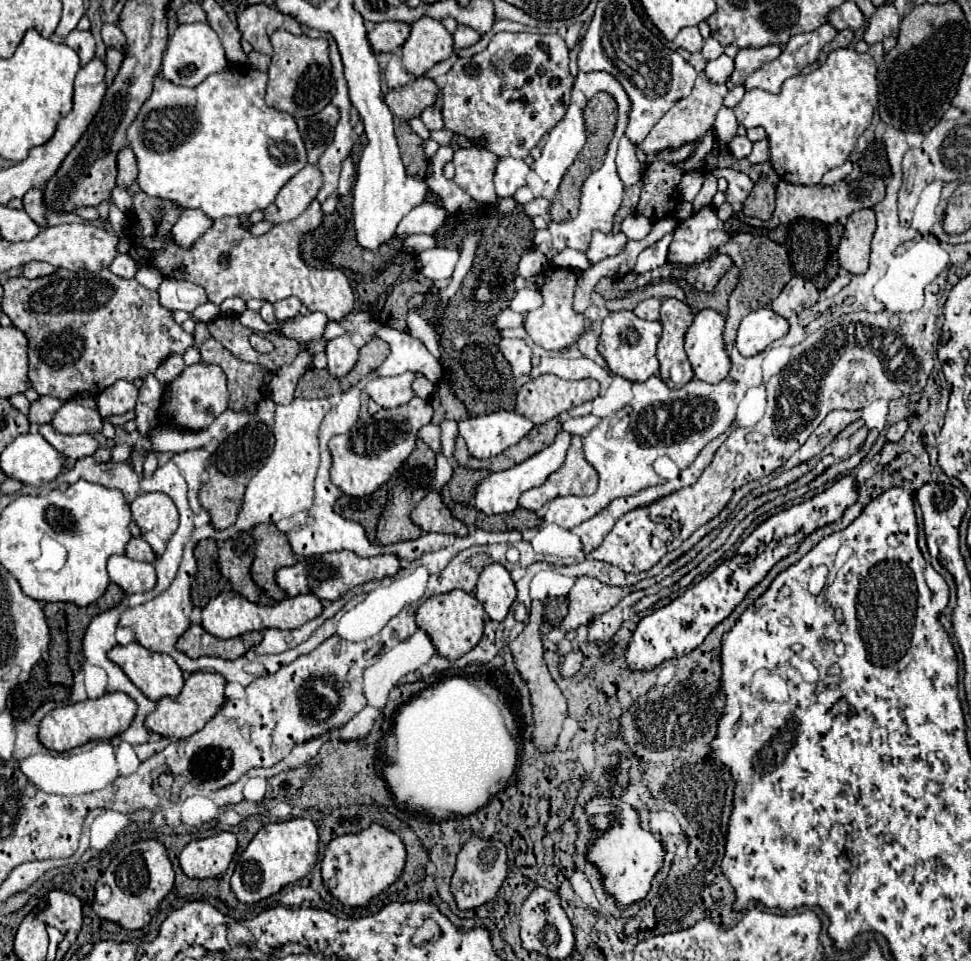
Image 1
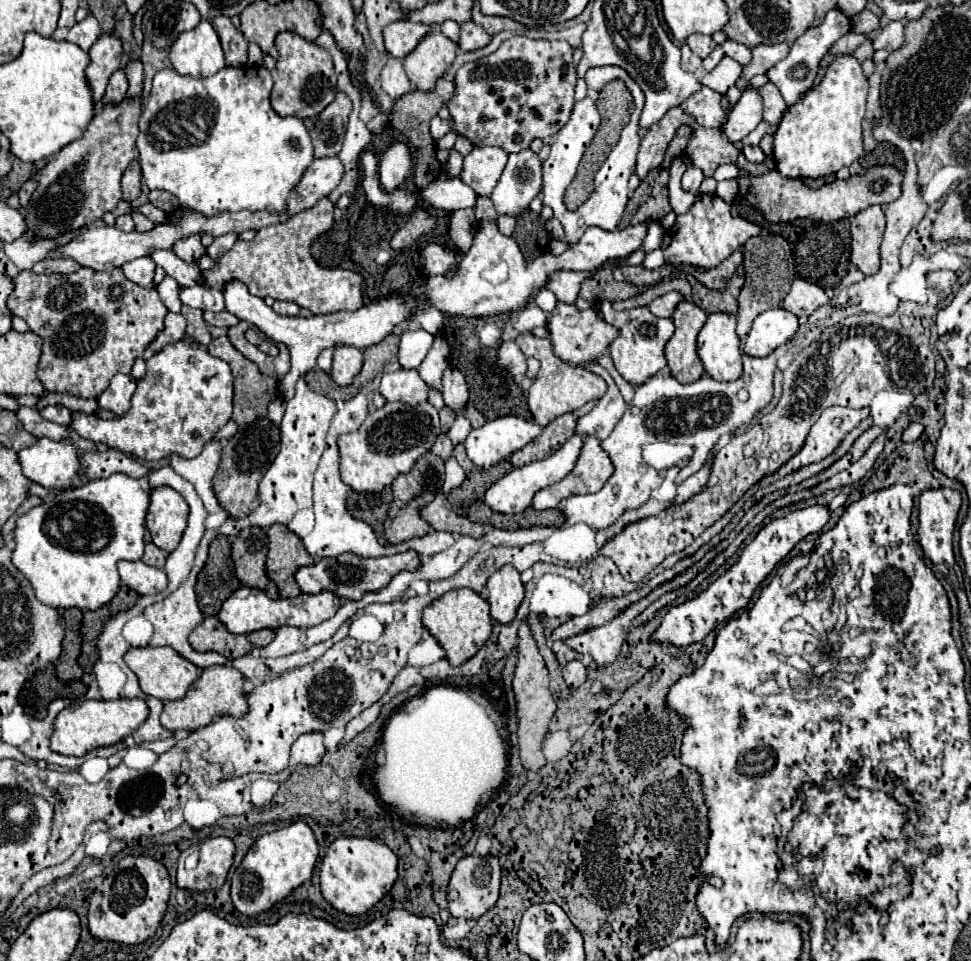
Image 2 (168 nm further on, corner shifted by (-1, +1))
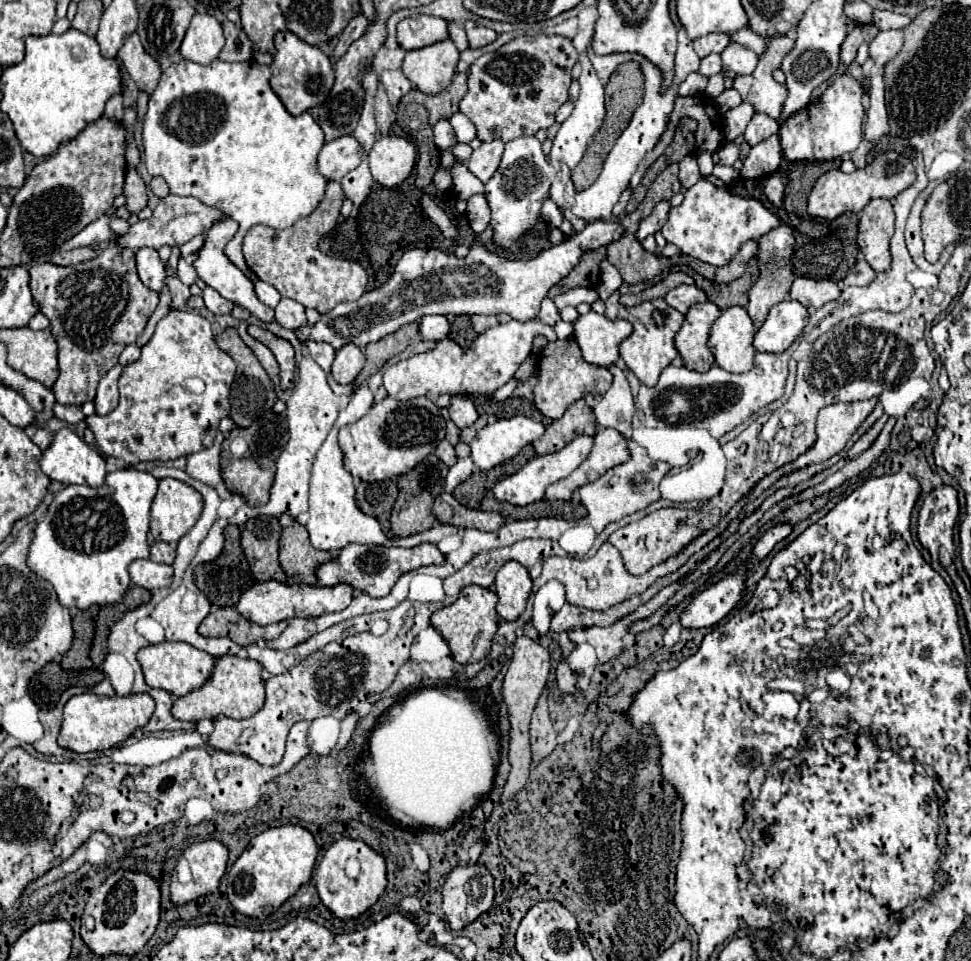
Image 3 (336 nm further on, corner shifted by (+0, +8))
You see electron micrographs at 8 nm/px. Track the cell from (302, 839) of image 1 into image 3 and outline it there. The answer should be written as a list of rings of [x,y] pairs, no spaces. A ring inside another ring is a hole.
[[[285,824],[269,828],[251,838],[245,852],[237,858],[229,870],[227,898],[245,916],[263,918],[275,912],[289,896],[293,896],[301,884],[311,878],[319,848],[313,834],[299,824]]]

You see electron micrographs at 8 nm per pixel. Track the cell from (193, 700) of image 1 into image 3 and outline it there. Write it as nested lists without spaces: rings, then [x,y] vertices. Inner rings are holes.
[[[221,656],[215,660],[215,668],[209,676],[209,680],[189,692],[187,696],[181,696],[173,702],[171,714],[177,720],[189,720],[189,722],[197,722],[201,718],[217,718],[217,716],[229,716],[229,718],[249,718],[253,716],[265,700],[265,692],[263,692],[263,680],[261,680],[261,666],[255,664],[255,660],[249,658],[239,658],[239,656]]]

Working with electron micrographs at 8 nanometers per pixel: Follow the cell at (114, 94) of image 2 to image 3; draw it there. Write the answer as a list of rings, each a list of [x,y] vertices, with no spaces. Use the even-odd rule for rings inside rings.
[[[113,94],[107,104],[105,104],[105,112],[107,118],[111,120],[123,120],[123,96],[121,94]]]

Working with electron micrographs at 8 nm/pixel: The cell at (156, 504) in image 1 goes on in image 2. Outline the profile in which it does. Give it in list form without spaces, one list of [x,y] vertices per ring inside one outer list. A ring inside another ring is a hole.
[[[170,487],[152,489],[152,501],[146,515],[146,527],[154,545],[172,553],[188,525],[190,507],[186,499]]]

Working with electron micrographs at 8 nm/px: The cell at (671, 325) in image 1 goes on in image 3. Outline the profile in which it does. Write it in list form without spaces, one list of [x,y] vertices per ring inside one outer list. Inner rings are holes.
[[[709,300],[693,304],[685,314],[683,326],[675,336],[675,348],[685,368],[695,372],[707,372],[715,364],[715,358],[707,348],[707,336],[711,324],[719,318],[719,314],[721,310]]]

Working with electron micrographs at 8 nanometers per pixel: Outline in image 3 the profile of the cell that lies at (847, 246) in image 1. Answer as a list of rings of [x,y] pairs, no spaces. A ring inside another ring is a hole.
[[[871,200],[859,212],[857,246],[875,272],[883,272],[891,264],[889,238],[893,232],[893,224],[895,214],[889,200]]]

